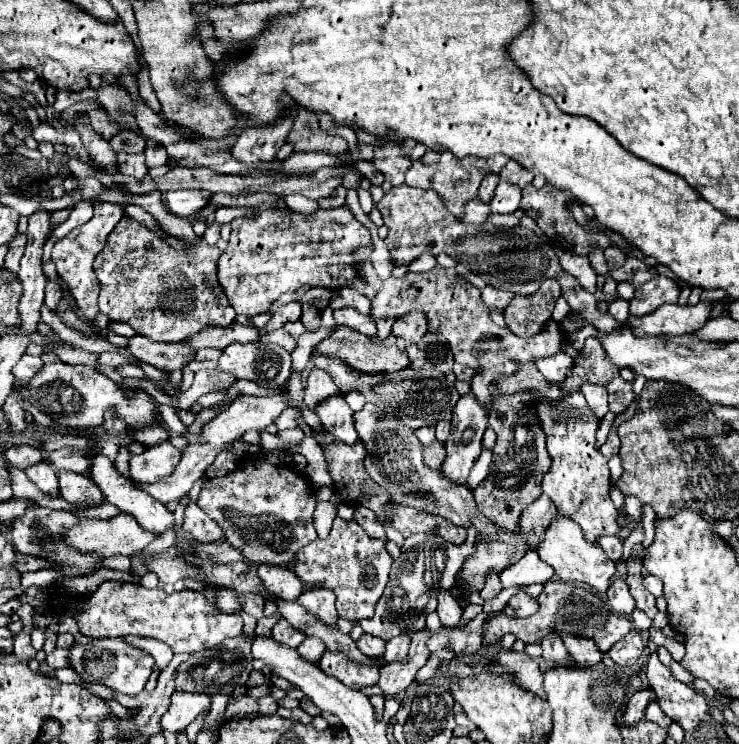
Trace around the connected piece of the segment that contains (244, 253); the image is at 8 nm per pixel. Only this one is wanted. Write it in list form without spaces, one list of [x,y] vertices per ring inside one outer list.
[[[257,206],[255,208],[257,218],[235,218],[231,222],[231,238],[229,246],[223,250],[219,262],[217,262],[217,278],[223,286],[229,304],[235,308],[237,314],[243,316],[255,316],[261,312],[267,312],[269,306],[285,292],[295,292],[303,284],[309,286],[327,286],[327,288],[341,288],[351,282],[353,275],[360,275],[359,265],[355,264],[355,248],[369,246],[371,236],[369,230],[357,222],[349,206],[333,208],[333,210],[319,210],[315,216],[301,216],[293,214],[287,206]]]

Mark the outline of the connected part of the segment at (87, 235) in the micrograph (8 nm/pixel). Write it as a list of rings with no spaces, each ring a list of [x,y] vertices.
[[[95,204],[95,214],[93,218],[75,228],[69,236],[61,238],[59,242],[55,242],[53,246],[53,252],[51,252],[51,258],[57,266],[57,272],[59,272],[59,278],[67,284],[69,288],[69,294],[73,296],[75,304],[77,304],[77,310],[79,314],[85,318],[85,320],[95,320],[95,316],[99,314],[99,306],[97,306],[97,296],[99,296],[99,280],[95,276],[95,270],[93,270],[93,260],[95,256],[103,250],[105,242],[107,242],[107,236],[111,234],[111,230],[115,228],[115,224],[123,218],[123,208],[117,206],[117,204]]]

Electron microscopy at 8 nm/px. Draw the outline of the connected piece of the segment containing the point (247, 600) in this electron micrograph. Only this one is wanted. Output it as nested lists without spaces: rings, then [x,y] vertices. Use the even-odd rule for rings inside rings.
[[[243,594],[243,604],[241,604],[241,610],[255,616],[255,618],[261,618],[263,616],[263,606],[265,606],[265,600],[263,596],[259,594]]]

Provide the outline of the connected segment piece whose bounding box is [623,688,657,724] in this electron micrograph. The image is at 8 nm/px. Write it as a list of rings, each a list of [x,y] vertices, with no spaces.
[[[643,688],[643,690],[635,692],[627,702],[627,708],[623,714],[623,724],[637,724],[639,720],[643,720],[649,702],[657,702],[657,696],[653,690]]]

